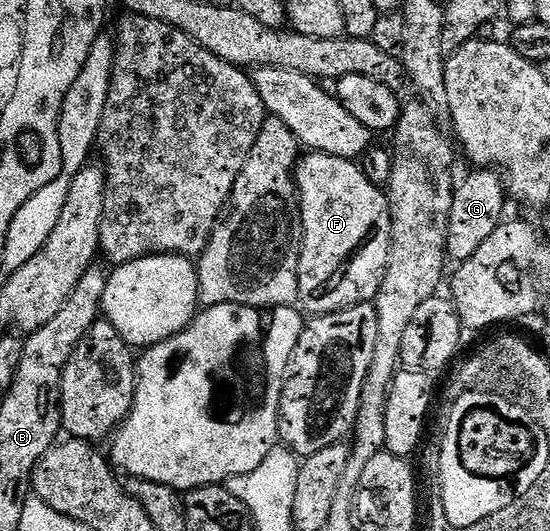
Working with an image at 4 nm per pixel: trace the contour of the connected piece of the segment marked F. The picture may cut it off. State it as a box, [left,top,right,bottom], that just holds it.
[294,151,392,316]

